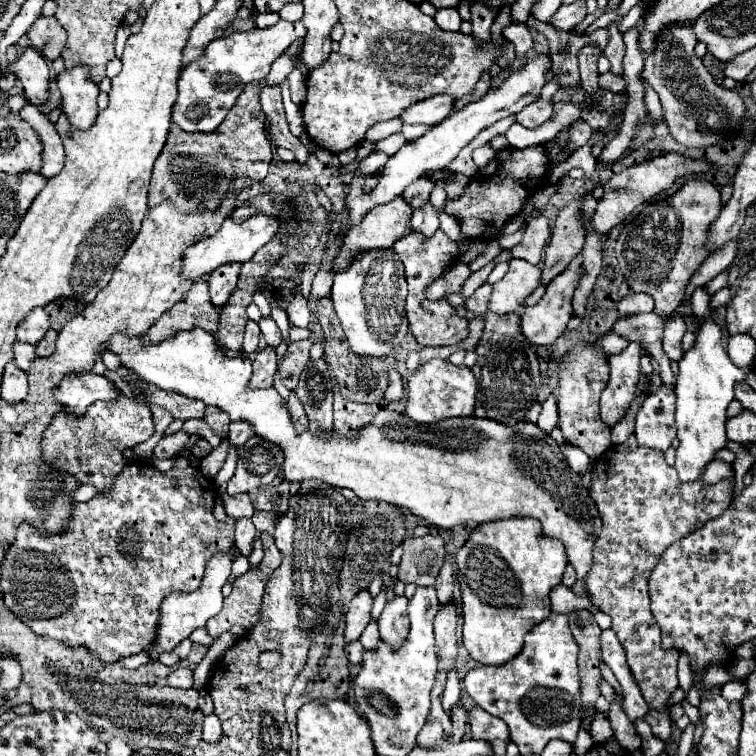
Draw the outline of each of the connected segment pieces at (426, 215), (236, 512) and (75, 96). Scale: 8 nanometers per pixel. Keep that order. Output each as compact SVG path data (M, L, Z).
M427 203L425 207L413 211L411 231L423 233L423 235L429 239L429 237L433 237L433 233L435 233L437 229L439 229L439 217L437 217L437 211L433 209L431 203Z
M243 493L243 495L235 495L235 497L225 495L225 511L229 517L237 519L237 517L251 517L255 509L253 509L247 493Z
M85 67L63 71L57 77L61 91L61 109L73 127L85 131L97 119L99 87L93 83Z

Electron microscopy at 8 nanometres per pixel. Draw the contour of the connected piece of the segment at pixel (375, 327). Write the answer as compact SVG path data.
M393 249L369 251L367 255L361 255L361 259L355 259L351 271L343 271L343 275L335 277L331 301L353 353L381 359L401 345L405 335L409 335L405 297L405 269Z

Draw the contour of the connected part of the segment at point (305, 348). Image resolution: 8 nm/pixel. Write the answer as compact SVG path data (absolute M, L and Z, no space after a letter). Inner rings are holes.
M305 339L305 341L293 341L287 347L287 353L281 359L281 363L279 363L279 377L281 377L281 381L283 381L283 385L287 389L295 389L297 387L299 375L301 375L303 367L307 365L307 359L309 359L311 345L313 345L313 341Z

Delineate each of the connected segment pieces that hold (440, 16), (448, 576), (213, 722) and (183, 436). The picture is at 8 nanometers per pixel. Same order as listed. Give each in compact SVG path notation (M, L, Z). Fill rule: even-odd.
M455 7L437 9L435 21L437 21L439 27L443 27L445 31L459 31L459 25L461 25L461 17L459 17L459 11L457 11Z
M445 563L437 575L437 583L435 583L435 589L437 589L437 597L439 597L439 603L445 607L447 603L451 603L453 599L453 569L449 563Z
M209 713L205 715L205 721L203 721L203 741L219 741L221 737L221 723L217 719L215 713Z
M177 431L175 435L171 435L171 437L163 437L159 443L157 443L157 447L153 449L153 453L155 453L155 457L157 459L171 459L181 447L185 447L189 443L189 435L185 433L185 431Z

